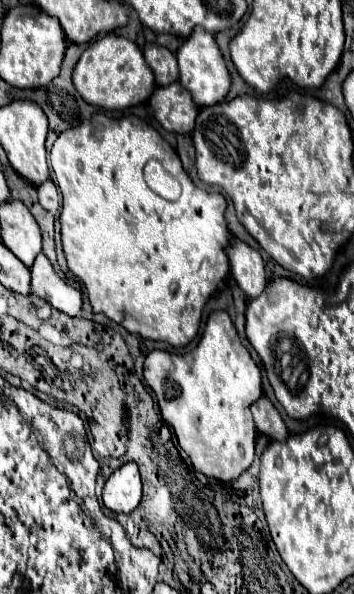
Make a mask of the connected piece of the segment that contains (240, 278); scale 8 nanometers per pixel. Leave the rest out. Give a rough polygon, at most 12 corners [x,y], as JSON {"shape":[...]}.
{"shape":[[245,241],[227,249],[231,275],[247,297],[267,285],[265,263]]}

